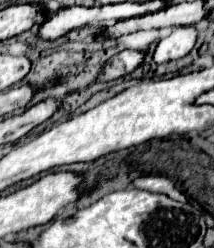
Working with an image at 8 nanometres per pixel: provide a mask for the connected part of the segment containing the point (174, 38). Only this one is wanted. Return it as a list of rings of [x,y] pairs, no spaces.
[[[180,26],[174,28],[166,38],[162,38],[154,50],[154,62],[170,62],[186,56],[198,38],[198,30],[194,26]]]

